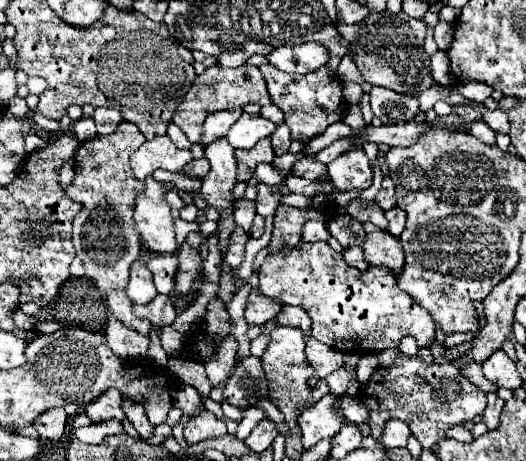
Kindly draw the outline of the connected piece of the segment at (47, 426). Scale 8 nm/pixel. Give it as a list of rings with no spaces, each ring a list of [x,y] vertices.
[[[56,407],[48,409],[46,413],[42,413],[42,417],[38,417],[38,421],[34,421],[34,429],[44,441],[60,439],[64,435],[64,427],[66,427],[66,411]]]

